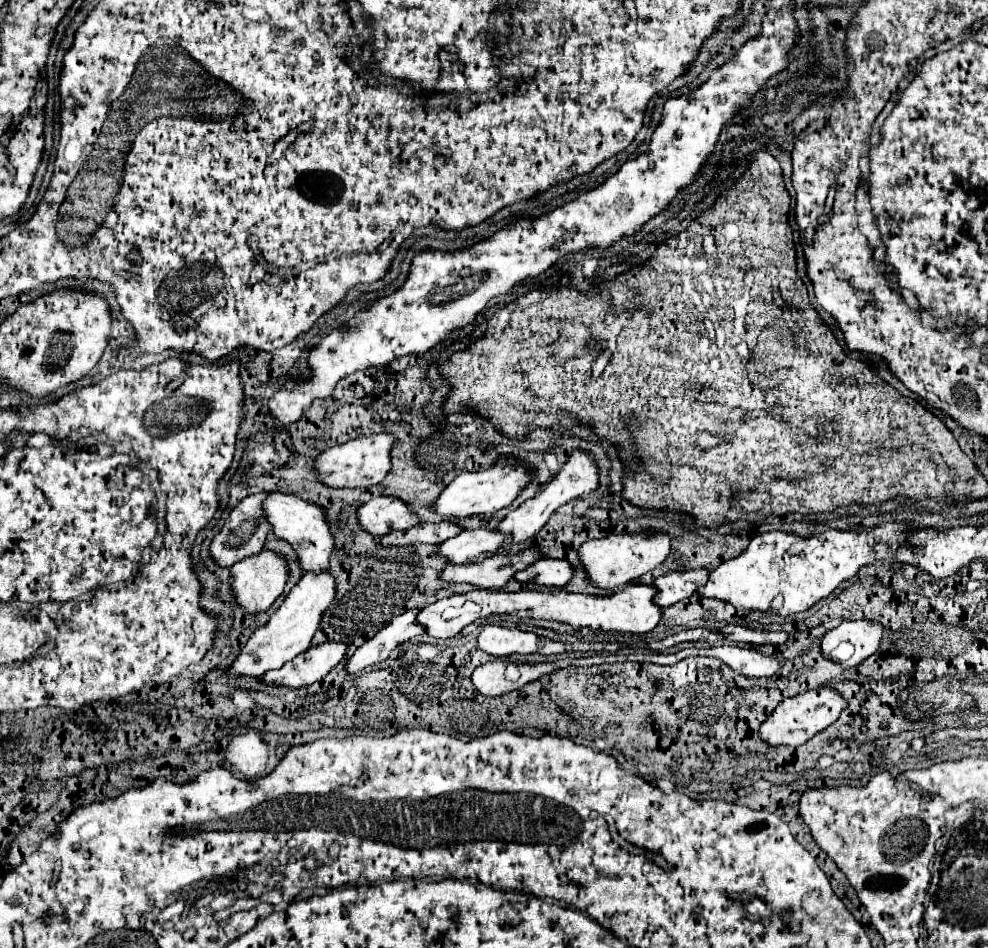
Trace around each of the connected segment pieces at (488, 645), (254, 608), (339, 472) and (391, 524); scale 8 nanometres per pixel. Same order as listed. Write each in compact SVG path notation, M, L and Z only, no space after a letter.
M487 624L479 636L477 636L477 646L479 650L495 656L495 658L505 658L505 656L527 656L527 654L563 654L569 650L575 650L575 644L561 644L553 642L547 638L539 638L533 632L521 632L519 628L505 628L505 626L495 626Z
M269 550L255 554L255 558L245 558L243 562L237 562L235 566L229 568L229 572L231 572L231 594L233 594L235 602L251 616L269 610L269 606L283 592L283 586L289 578L287 562L281 556L277 556L275 552L269 552Z
M375 434L327 448L315 458L315 474L319 482L329 488L367 488L381 484L391 468L391 444L395 444L395 438L391 434Z
M377 496L357 508L357 524L371 536L385 536L393 530L407 530L419 518L407 508L405 502L393 496Z

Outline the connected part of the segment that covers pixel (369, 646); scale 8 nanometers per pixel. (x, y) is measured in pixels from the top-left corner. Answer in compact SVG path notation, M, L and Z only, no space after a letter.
M407 610L405 614L397 616L389 626L379 630L373 638L369 638L363 646L359 646L355 650L355 654L347 660L345 672L357 674L359 670L363 670L367 666L381 664L387 660L387 656L391 654L391 650L397 644L403 644L403 642L411 640L413 636L425 634L423 626L415 626L417 614L419 614L419 610Z

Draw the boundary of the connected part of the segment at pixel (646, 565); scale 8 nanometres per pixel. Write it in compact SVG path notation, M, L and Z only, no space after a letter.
M609 534L605 538L581 544L579 562L583 564L589 584L603 590L611 590L629 584L631 580L637 580L639 576L659 566L669 556L669 548L671 548L671 538L667 534L635 534L635 536Z

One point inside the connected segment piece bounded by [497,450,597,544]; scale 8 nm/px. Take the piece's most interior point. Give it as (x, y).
(578, 477)

